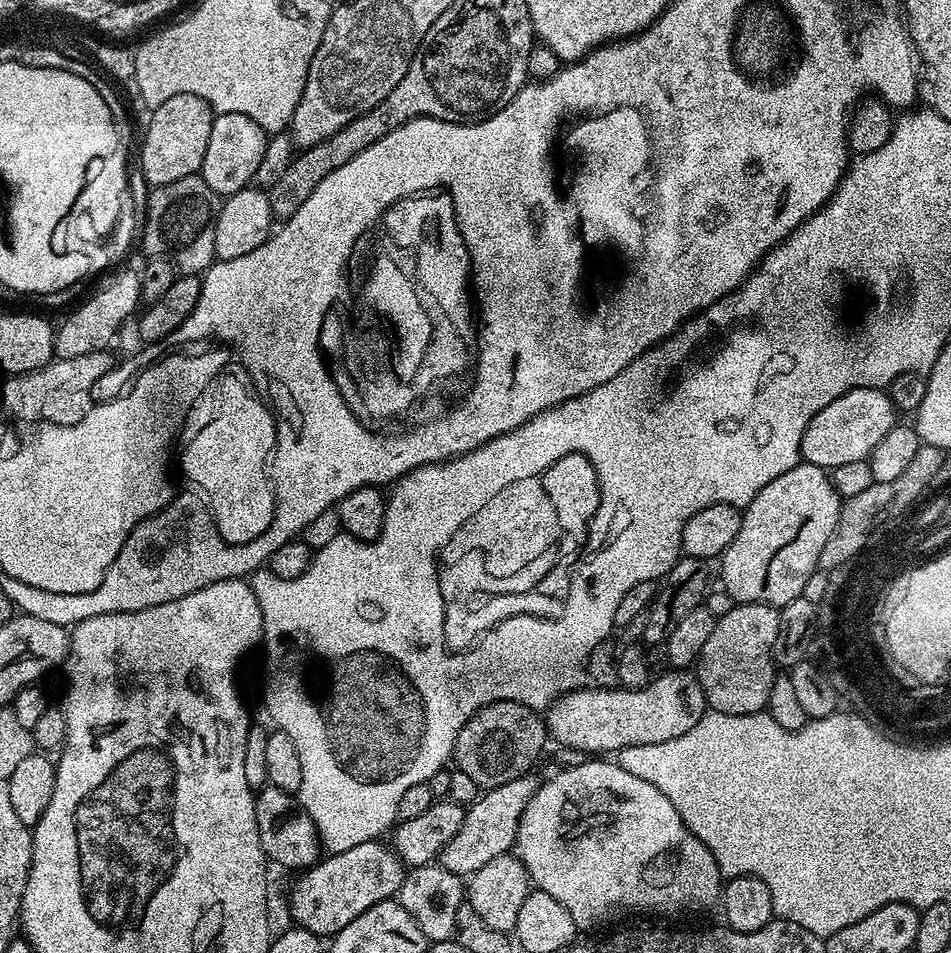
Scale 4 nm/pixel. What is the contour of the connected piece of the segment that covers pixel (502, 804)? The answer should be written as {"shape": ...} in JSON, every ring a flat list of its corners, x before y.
{"shape":[[529,774,514,782,487,789,483,795,473,800,464,813,462,830,442,849,438,863,456,876,468,878,473,872,482,870,482,866,486,866,486,862,493,858,509,855,520,834,520,819,538,787,538,780,534,777,535,775]]}

